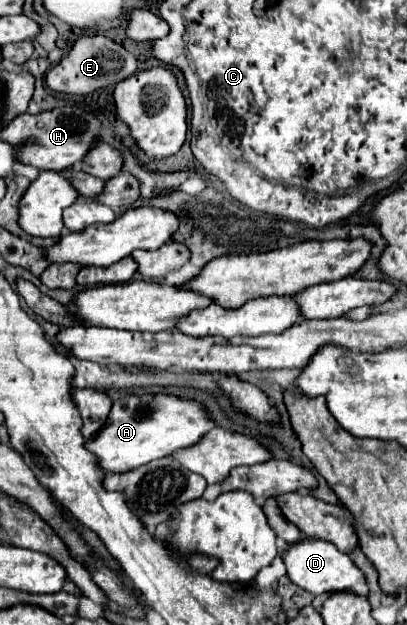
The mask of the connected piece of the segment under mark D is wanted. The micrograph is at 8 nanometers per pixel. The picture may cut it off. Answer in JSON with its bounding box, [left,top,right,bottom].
[282,536,368,596]

